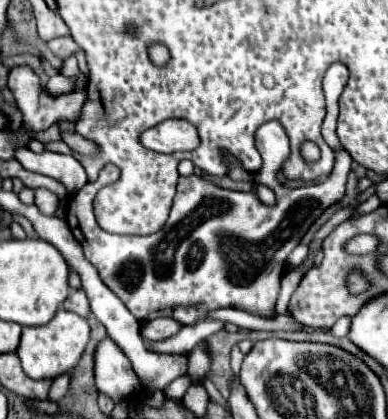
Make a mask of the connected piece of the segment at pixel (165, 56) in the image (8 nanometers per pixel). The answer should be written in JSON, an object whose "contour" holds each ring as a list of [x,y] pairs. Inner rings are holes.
{"contour":[[[152,43],[152,45],[148,45],[148,53],[150,53],[154,65],[164,65],[164,63],[170,61],[170,53],[168,53],[168,49],[166,49],[162,43]]]}

